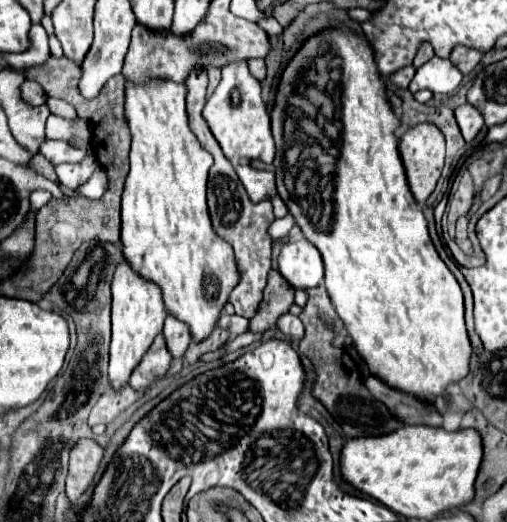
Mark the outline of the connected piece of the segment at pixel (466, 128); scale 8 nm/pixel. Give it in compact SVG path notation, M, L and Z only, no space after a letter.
M462 104L458 108L454 108L454 116L456 116L456 122L460 126L460 132L464 136L466 142L472 142L474 136L480 132L480 128L484 126L484 118L482 114L470 106L470 104Z

